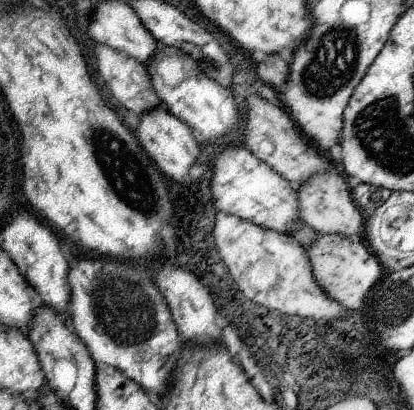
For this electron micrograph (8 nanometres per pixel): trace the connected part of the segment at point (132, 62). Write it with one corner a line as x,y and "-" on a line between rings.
93,44
93,54
97,54
97,74
103,78
109,94
125,108
139,114
145,114
153,108
161,106
161,100
155,94
155,88
151,84
151,78
145,70
145,66
141,62
137,62
135,58
131,58
125,52
117,52
109,46
101,46
101,44

